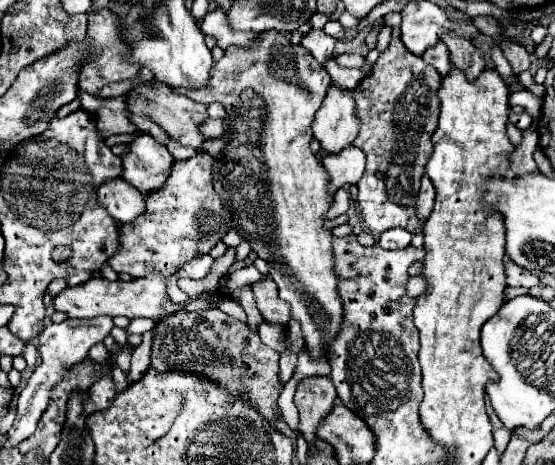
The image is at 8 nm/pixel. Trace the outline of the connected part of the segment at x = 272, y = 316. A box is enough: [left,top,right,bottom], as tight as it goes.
[252,279,290,323]

